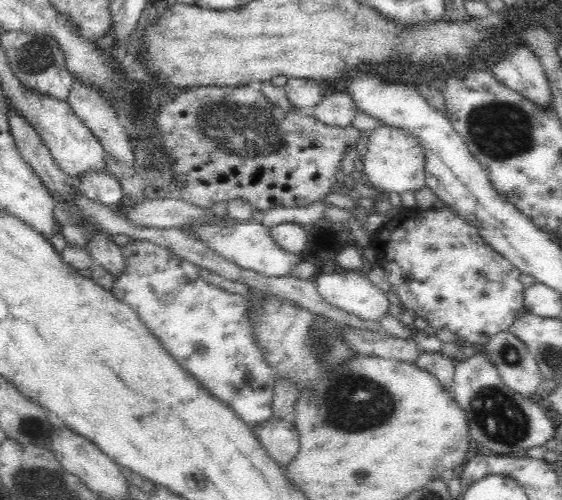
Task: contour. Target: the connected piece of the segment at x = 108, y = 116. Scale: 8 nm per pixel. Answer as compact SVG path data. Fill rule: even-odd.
M74 78L74 83L67 101L75 116L81 119L83 124L97 137L97 141L99 141L107 156L115 158L115 160L123 163L123 165L129 165L135 168L133 166L135 162L134 151L129 143L125 125L118 118L115 109L113 109L113 105L109 101L105 101L105 97L99 91L83 85L79 79Z

